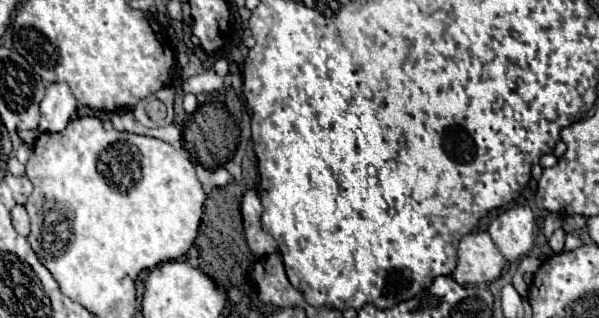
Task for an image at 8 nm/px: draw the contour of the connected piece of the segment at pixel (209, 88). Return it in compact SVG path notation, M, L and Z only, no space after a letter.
M226 58L218 60L214 67L206 69L204 73L186 79L182 83L184 91L186 93L194 93L194 95L198 95L198 93L202 93L202 95L216 95L216 93L220 93L222 89L226 89L224 77L229 72L229 65L230 62Z

